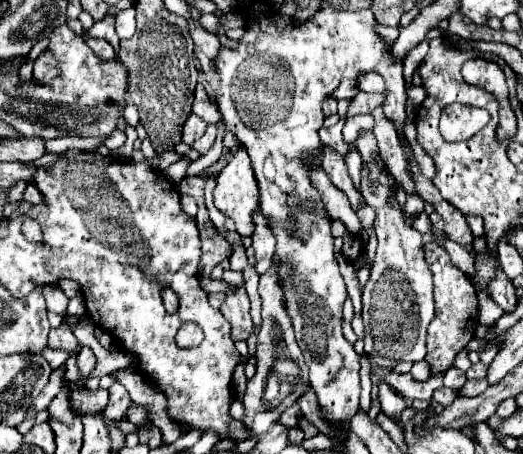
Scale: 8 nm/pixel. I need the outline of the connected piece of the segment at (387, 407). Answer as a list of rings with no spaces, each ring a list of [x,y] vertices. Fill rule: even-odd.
[[[380,382],[380,404],[382,404],[382,412],[386,416],[392,416],[399,427],[402,427],[402,424],[398,422],[398,416],[407,407],[406,400],[400,398],[398,392],[390,392],[384,382]]]

